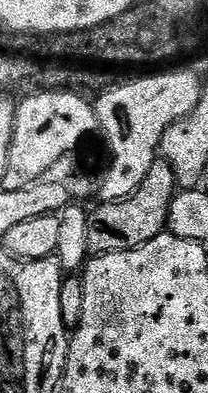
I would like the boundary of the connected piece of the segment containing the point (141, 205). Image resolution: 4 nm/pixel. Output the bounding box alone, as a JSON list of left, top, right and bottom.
[89,160,177,255]

